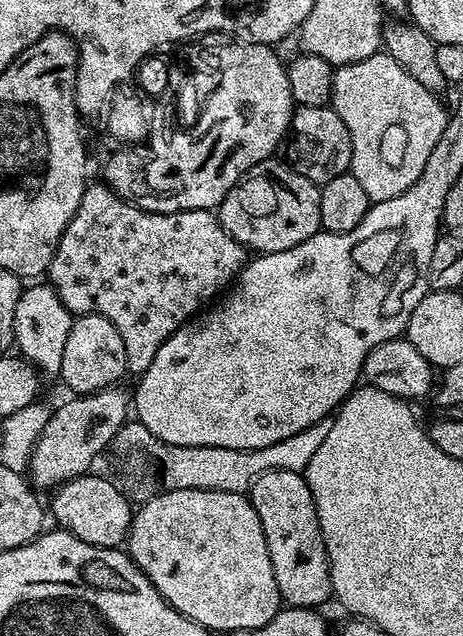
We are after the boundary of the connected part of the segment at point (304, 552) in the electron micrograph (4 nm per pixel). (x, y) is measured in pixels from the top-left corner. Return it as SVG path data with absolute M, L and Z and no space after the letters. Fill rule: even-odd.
M270 470L254 481L250 499L266 534L281 601L293 608L319 609L320 603L332 596L332 583L328 555L320 537L318 514L307 480L299 472Z

